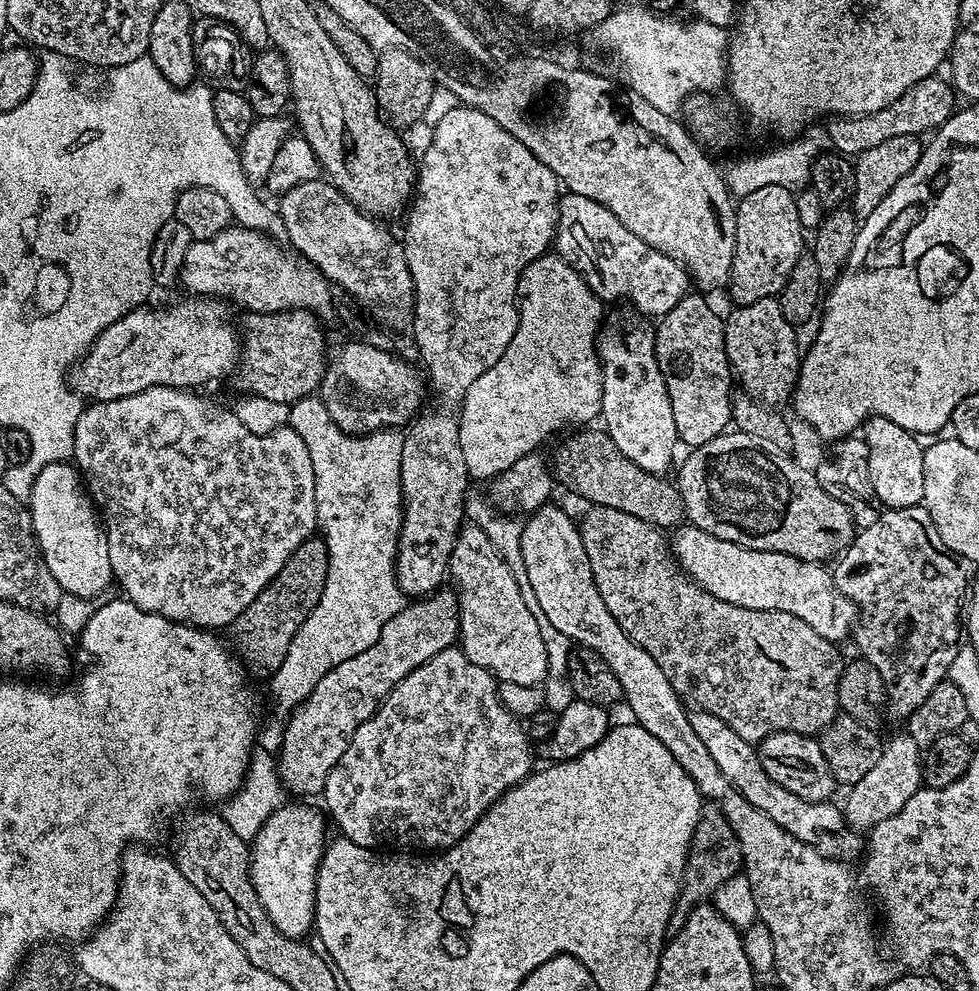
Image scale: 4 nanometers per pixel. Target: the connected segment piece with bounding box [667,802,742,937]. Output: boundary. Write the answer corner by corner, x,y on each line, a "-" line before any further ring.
711,802
705,803
700,809
698,826
694,826
694,838
688,847
684,876
680,880
680,895
677,896
676,904
668,919
667,935
677,936
693,908
697,904
705,903
726,881
737,876
741,868
740,843
730,822
726,822
718,805

